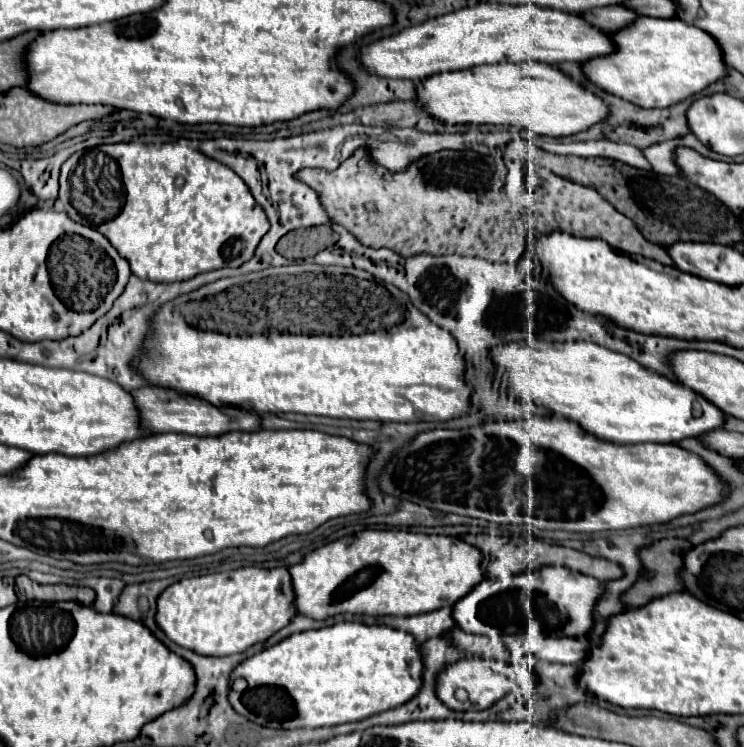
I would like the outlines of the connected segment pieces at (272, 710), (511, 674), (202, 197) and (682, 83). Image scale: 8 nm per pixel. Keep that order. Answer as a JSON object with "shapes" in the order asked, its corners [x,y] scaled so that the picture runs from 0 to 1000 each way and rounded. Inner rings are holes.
{"shapes":[[[[454,833],[441,841],[387,851],[376,862],[328,884],[312,900],[309,910],[315,913],[323,905],[333,910],[333,924],[325,932],[325,956],[333,956],[333,964],[360,975],[430,975],[481,967],[546,942],[567,921],[567,900],[570,878],[565,862],[559,862],[548,846],[543,849],[532,846],[532,841],[495,838],[484,833]]],[[[626,881],[618,886],[610,886],[599,892],[599,897],[589,905],[586,929],[589,934],[608,950],[653,950],[661,942],[667,942],[672,934],[677,934],[688,918],[694,916],[694,900],[685,889],[669,886],[669,884],[651,884],[651,881]],[[616,921],[624,921],[629,926],[629,940],[616,940],[610,934],[610,926]]],[[[172,190],[110,201],[86,217],[83,236],[91,236],[94,265],[86,276],[91,289],[99,297],[137,311],[175,353],[177,367],[191,375],[239,378],[301,356],[320,359],[341,343],[347,324],[363,305],[358,284],[344,273],[317,230],[274,209],[269,201],[237,190]]],[[[860,24],[844,32],[844,37],[836,37],[833,43],[820,46],[823,54],[828,54],[828,70],[823,75],[804,75],[796,83],[782,86],[782,96],[790,110],[796,110],[801,118],[820,123],[823,129],[831,129],[836,134],[844,134],[860,145],[895,145],[903,142],[930,126],[944,123],[952,112],[962,110],[976,99],[976,86],[970,80],[970,70],[960,51],[949,46],[946,40],[914,29],[909,24]]]]}

